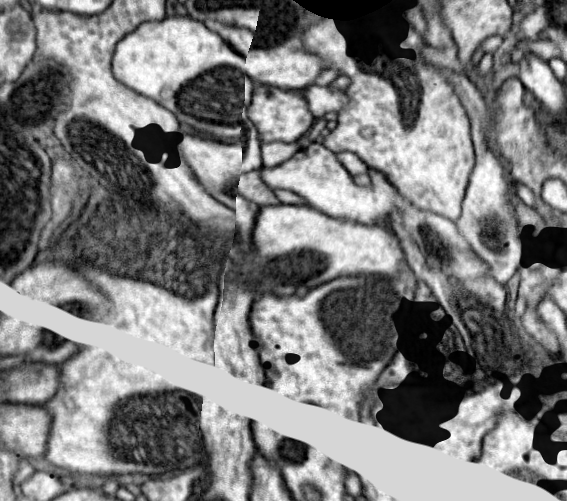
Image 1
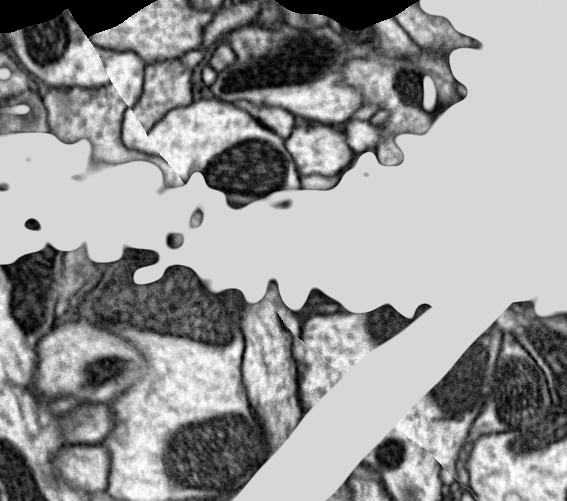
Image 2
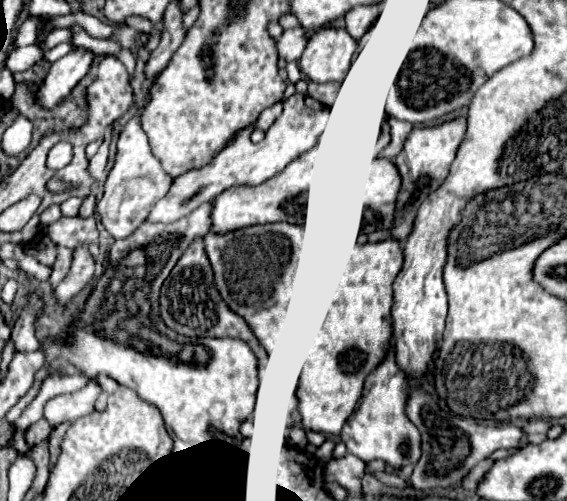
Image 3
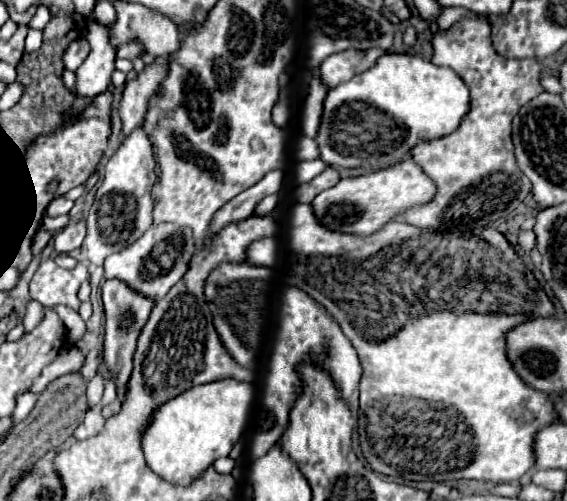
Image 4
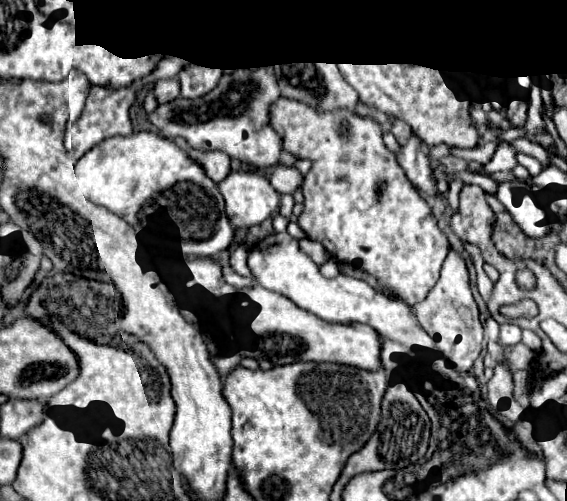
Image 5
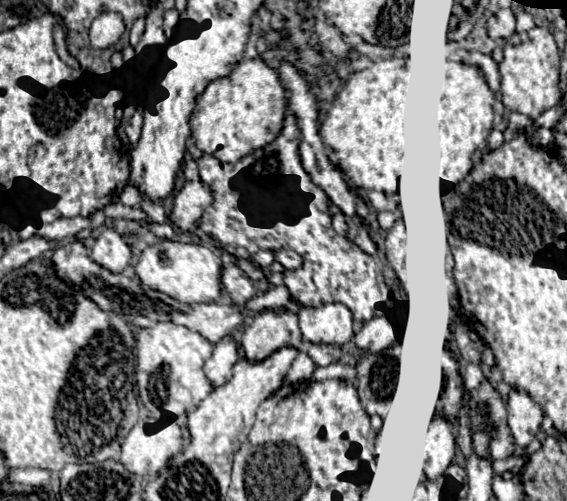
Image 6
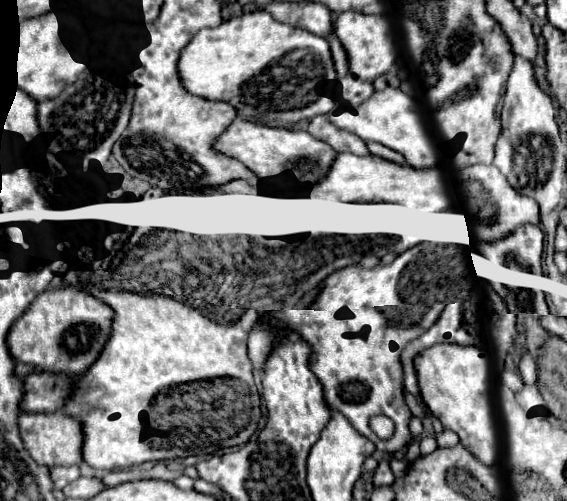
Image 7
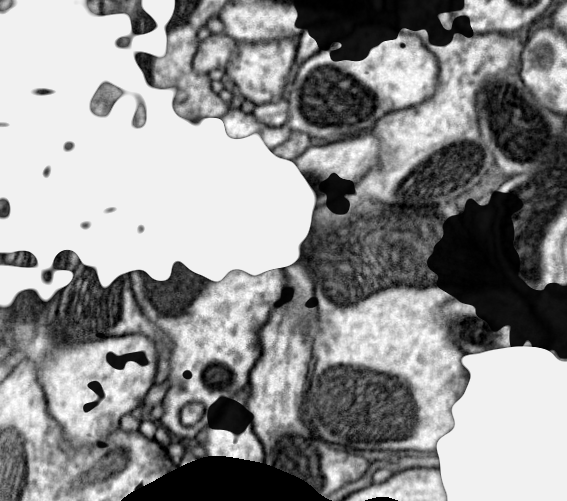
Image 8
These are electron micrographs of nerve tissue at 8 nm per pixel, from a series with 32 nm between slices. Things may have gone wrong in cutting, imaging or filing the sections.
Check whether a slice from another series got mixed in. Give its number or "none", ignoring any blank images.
6

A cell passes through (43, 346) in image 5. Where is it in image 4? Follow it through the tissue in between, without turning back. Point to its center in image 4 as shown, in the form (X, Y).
(554, 355)

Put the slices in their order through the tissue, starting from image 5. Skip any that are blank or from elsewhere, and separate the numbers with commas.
5, 3, 2, 1, 8, 7, 4

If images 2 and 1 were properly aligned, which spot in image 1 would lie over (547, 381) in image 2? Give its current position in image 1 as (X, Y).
(463, 340)

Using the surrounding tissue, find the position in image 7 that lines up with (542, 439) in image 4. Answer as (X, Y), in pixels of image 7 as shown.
(69, 432)

